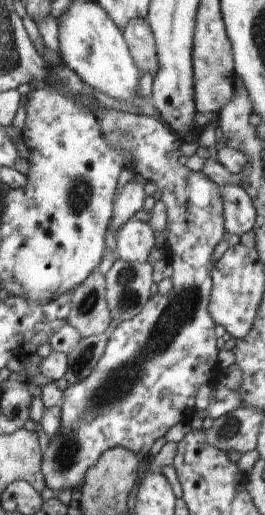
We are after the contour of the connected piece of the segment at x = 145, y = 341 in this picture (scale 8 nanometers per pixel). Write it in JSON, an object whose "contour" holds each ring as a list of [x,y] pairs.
{"contour":[[[66,65],[62,69],[51,68],[51,74],[67,90],[66,94],[84,95],[91,100],[92,112],[107,143],[128,154],[128,165],[131,168],[136,167],[148,182],[156,184],[157,190],[162,192],[161,201],[164,202],[167,212],[164,234],[173,268],[172,290],[165,296],[158,293],[150,296],[144,308],[134,318],[121,321],[108,339],[104,354],[92,372],[76,384],[68,385],[63,391],[59,431],[50,439],[41,460],[45,486],[56,494],[64,489],[74,490],[82,486],[85,472],[96,464],[100,455],[108,449],[124,447],[135,455],[138,452],[148,454],[152,444],[164,436],[172,426],[178,422],[192,420],[196,413],[194,402],[198,388],[203,384],[212,387],[218,382],[221,369],[216,363],[216,357],[220,350],[216,347],[216,324],[209,315],[208,303],[213,285],[211,270],[215,266],[215,263],[212,263],[212,253],[226,232],[219,186],[202,171],[194,172],[186,165],[178,163],[181,144],[176,140],[175,133],[158,116],[133,115],[101,107],[78,73]]]}

